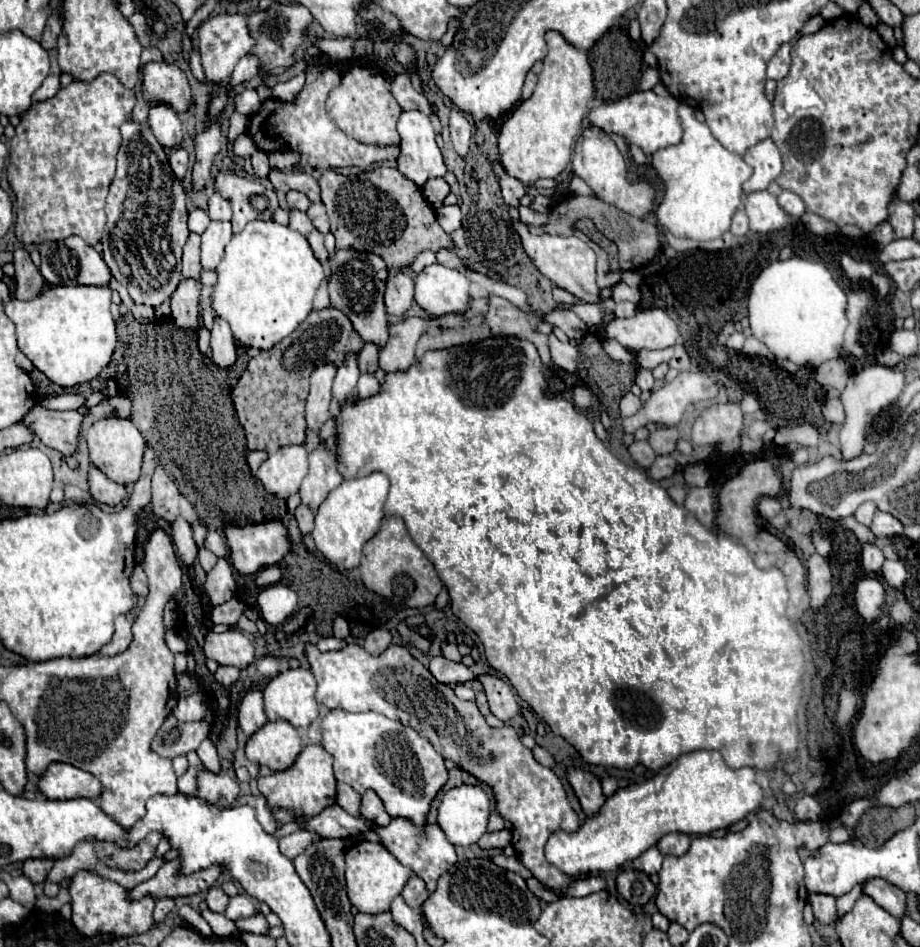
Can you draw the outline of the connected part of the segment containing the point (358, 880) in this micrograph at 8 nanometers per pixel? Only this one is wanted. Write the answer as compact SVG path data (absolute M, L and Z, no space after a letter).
M361 841L355 845L349 845L345 849L345 879L347 879L347 895L353 907L357 907L359 913L383 913L389 911L391 901L403 891L407 879L413 875L413 871L405 865L401 865L381 843Z

